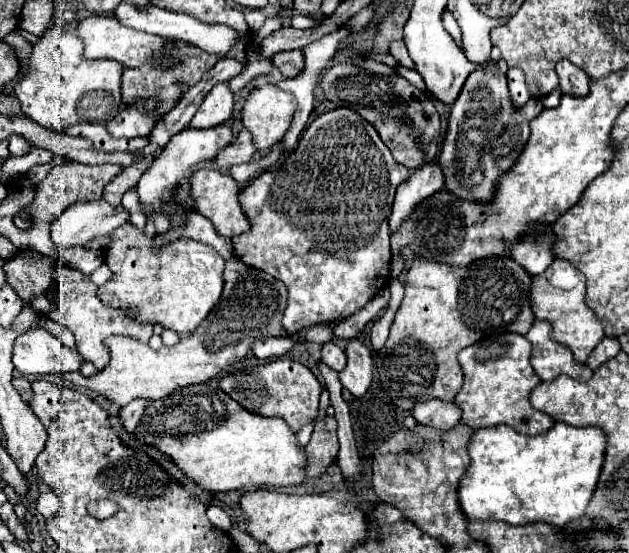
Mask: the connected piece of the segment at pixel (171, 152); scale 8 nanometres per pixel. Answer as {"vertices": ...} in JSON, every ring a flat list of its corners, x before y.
{"vertices":[[228,124,214,126,208,130,186,128,186,130,182,130,182,134,174,134,174,138,170,140,170,146,164,146,164,150,160,150,158,158,152,162,152,166,142,174,142,178,138,182,140,206,152,206,158,234,164,234,170,228,170,218,162,214,162,204,172,202,172,196,174,196,172,186,178,186,180,180,186,178,194,166,214,158,218,154,218,150,222,150,230,142,232,142,232,128]]}

